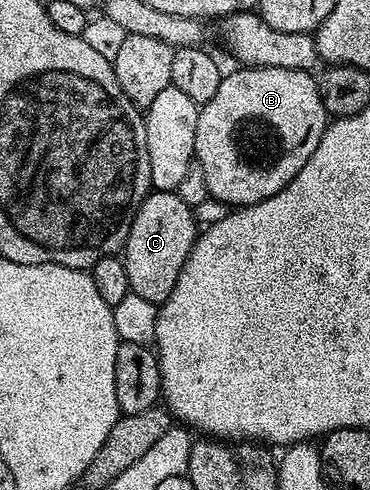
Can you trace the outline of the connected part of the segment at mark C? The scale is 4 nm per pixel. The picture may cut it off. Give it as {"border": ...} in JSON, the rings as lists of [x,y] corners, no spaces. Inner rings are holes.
{"border":[[[153,189],[147,194],[134,216],[122,251],[129,291],[155,304],[170,296],[178,272],[182,272],[182,264],[186,264],[186,256],[190,256],[190,248],[196,242],[198,223],[193,207],[179,196],[171,190]]]}

